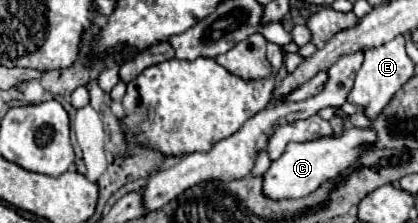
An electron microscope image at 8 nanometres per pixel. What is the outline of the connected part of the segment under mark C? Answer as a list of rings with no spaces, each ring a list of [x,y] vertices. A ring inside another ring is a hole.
[[[352,127],[344,129],[340,135],[326,135],[306,143],[292,143],[288,145],[286,153],[278,161],[272,161],[270,169],[264,173],[264,193],[268,193],[268,197],[272,199],[306,197],[308,193],[316,191],[324,181],[342,175],[372,145],[376,145],[376,141],[378,135],[372,127]]]

